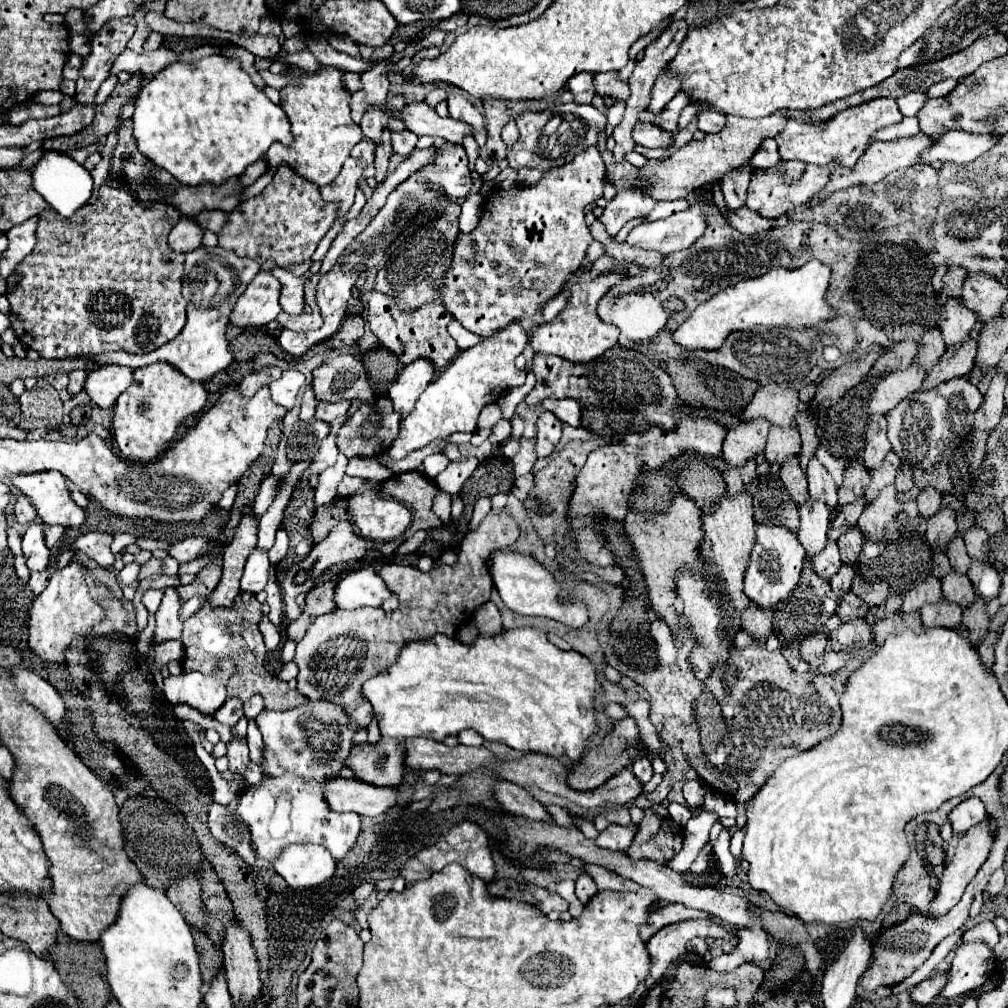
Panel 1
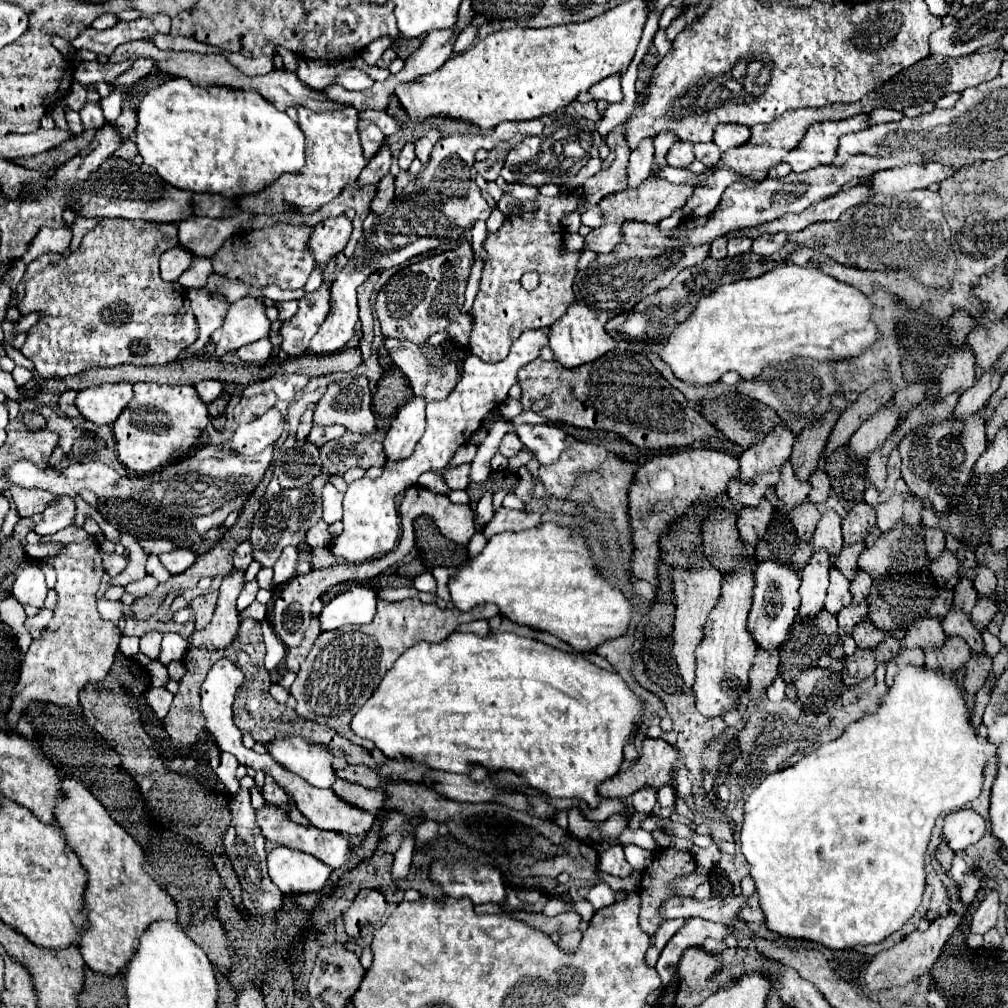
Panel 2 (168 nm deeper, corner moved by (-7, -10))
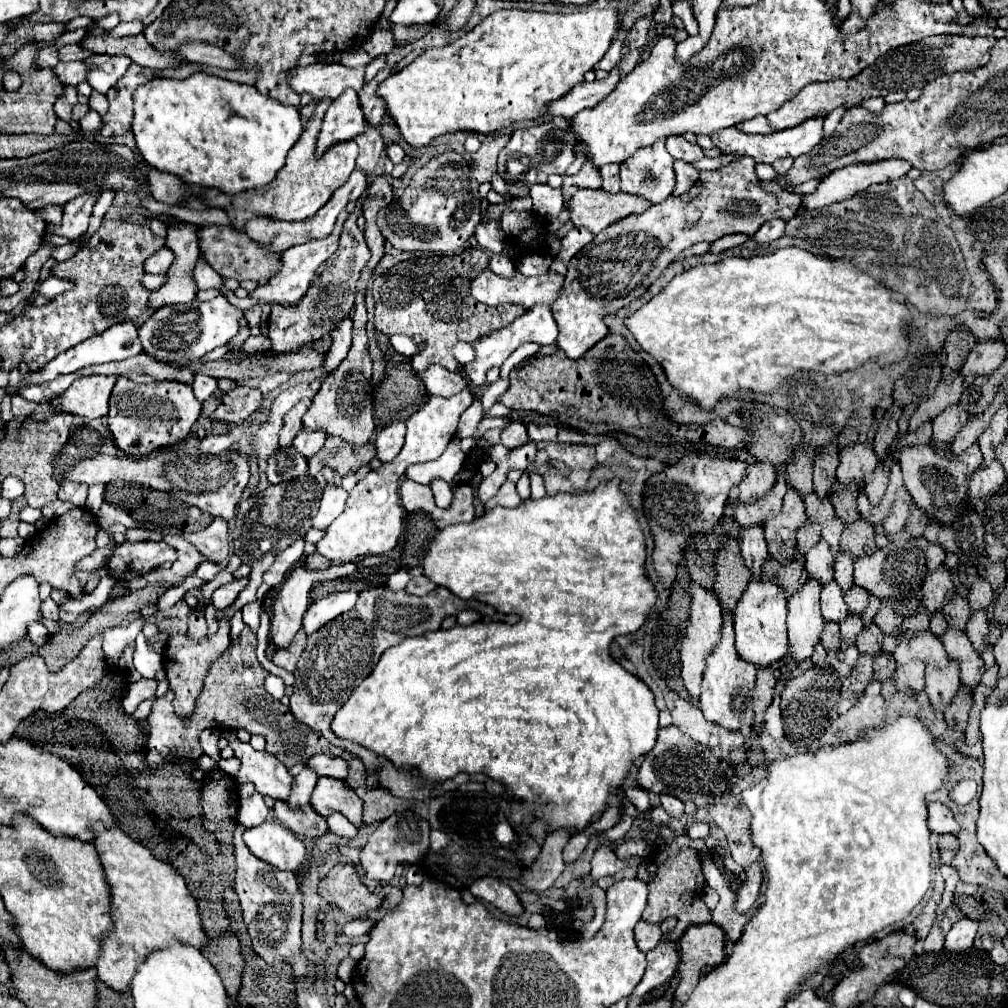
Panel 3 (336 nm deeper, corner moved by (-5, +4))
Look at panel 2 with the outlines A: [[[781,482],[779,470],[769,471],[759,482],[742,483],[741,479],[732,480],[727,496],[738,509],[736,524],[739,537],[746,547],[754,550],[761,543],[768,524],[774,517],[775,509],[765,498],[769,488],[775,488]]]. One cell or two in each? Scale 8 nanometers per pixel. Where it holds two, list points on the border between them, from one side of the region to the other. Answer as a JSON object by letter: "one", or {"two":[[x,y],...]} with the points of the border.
{"A":{"two":[[764,497],[754,507],[740,507],[738,509]]}}

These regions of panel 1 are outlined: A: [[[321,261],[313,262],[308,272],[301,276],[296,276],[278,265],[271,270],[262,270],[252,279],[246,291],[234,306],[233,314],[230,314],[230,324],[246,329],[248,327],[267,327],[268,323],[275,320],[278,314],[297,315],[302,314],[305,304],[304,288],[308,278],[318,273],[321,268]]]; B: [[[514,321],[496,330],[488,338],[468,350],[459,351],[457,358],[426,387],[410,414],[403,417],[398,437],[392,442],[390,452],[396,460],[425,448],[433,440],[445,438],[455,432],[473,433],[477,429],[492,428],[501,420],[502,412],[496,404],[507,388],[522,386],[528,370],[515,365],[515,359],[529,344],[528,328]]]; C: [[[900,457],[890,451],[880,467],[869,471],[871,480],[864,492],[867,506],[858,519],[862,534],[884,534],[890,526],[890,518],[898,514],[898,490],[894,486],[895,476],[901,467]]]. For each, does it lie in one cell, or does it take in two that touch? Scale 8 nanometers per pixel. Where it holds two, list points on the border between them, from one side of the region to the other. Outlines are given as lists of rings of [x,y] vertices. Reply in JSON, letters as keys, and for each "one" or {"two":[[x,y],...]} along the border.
{"A":{"two":[[270,270],[281,284],[279,303],[283,310]]},"B":{"two":[[495,403],[492,401],[479,412],[475,421],[477,428]]},"C":{"two":[[893,483],[886,485],[869,503]]}}

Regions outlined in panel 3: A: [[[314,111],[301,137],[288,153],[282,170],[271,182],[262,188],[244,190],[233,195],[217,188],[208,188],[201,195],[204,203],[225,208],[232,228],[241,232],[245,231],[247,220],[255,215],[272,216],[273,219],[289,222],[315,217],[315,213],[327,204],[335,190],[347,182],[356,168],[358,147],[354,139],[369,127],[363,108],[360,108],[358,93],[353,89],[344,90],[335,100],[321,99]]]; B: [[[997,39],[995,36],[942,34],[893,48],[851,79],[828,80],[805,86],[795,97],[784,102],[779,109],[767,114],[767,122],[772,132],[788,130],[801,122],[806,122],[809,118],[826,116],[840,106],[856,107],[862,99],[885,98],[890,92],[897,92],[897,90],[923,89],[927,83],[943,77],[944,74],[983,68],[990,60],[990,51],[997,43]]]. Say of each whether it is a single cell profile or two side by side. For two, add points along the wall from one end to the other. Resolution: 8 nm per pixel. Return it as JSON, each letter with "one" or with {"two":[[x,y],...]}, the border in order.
{"A":{"two":[[333,100],[323,114],[315,143],[315,154],[318,156],[339,141],[353,139]]},"B":"one"}

